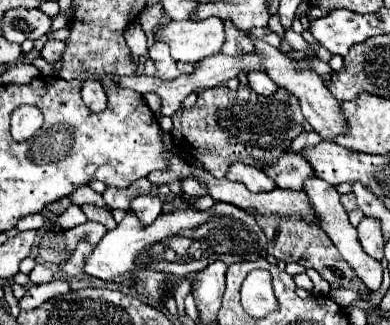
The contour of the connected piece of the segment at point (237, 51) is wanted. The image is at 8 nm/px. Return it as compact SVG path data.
M226 21L224 29L226 29L226 41L222 45L224 55L246 55L246 53L250 53L254 49L248 35L244 31L236 29L232 25L232 21Z

